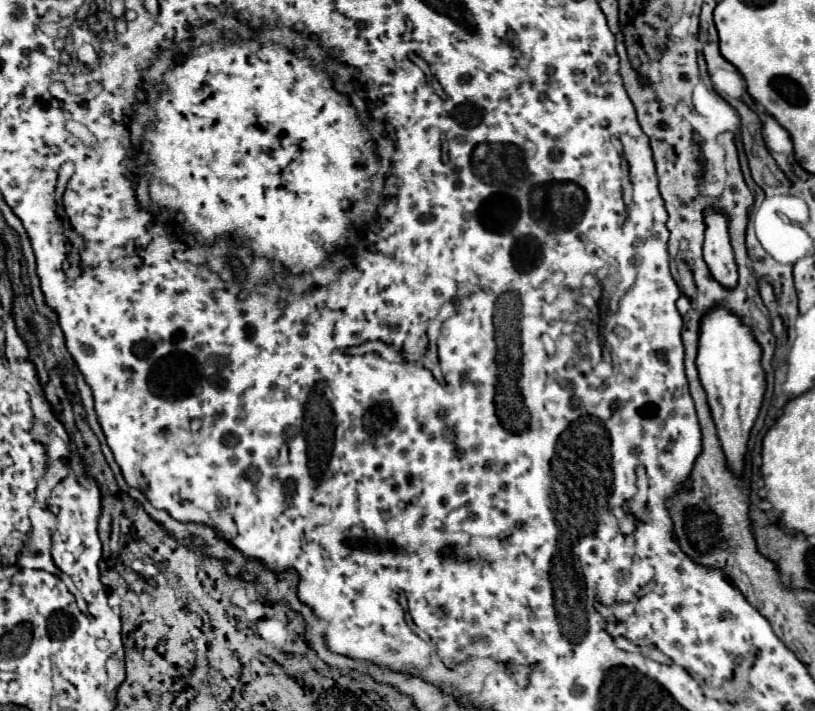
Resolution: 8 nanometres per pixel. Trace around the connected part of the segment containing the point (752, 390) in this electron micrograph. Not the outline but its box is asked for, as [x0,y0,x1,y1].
[697,305,767,473]

